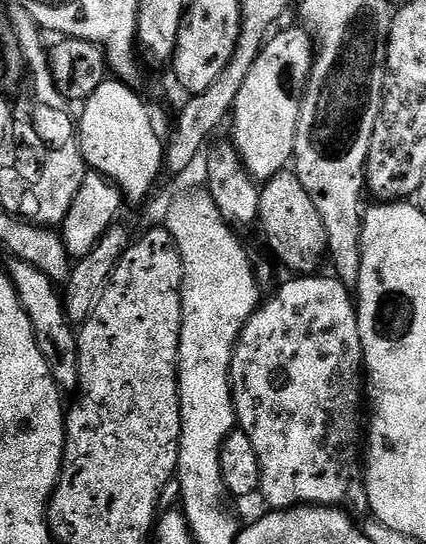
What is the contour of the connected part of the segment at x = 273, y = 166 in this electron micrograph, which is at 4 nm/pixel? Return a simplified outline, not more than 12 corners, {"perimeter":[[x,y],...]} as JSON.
{"perimeter":[[314,38],[266,40],[233,104],[253,180],[290,168]]}

